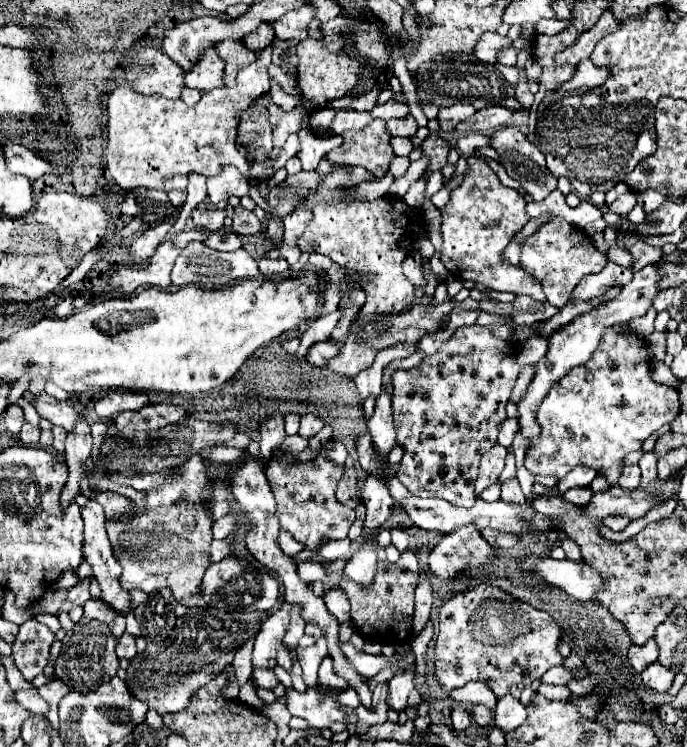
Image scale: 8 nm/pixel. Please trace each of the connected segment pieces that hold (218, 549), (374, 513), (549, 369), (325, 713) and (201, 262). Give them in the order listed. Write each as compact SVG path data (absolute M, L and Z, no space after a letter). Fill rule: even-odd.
M225 538L222 540L213 540L210 549L210 562L216 563L224 559L228 555L230 540Z
M370 474L366 484L364 484L364 504L368 508L366 514L366 528L376 528L376 526L384 526L392 514L392 506L396 504L394 498L388 492L388 486L382 478Z
M648 264L644 266L640 272L634 272L634 278L630 284L622 286L622 290L618 292L616 298L600 304L598 308L590 310L590 312L584 312L584 314L578 314L570 324L564 324L562 328L558 328L550 338L548 338L548 352L544 354L544 358L536 364L536 374L532 378L532 382L528 384L526 392L522 394L522 400L518 402L518 422L520 422L520 428L518 428L518 434L524 436L528 442L540 438L540 424L536 422L536 412L538 412L538 404L540 400L550 392L550 388L560 380L564 378L572 366L578 366L578 364L584 364L592 352L598 348L598 340L604 332L606 326L614 326L614 324L628 324L630 320L634 318L640 318L646 314L646 310L652 306L652 300L654 296L658 294L658 288L656 288L656 282L658 282L658 268Z
M320 680L316 682L314 688L308 688L306 692L296 692L294 688L286 688L286 706L292 716L304 718L312 728L328 728L330 722L342 720L348 722L348 714L344 712L344 706L338 702L340 690L330 688L322 684Z
M190 242L178 256L174 268L172 268L172 284L182 288L188 284L198 284L206 288L216 288L216 282L234 282L242 278L254 278L258 276L258 264L256 260L244 250L234 250L234 252L216 252L212 248L206 248L202 242Z

